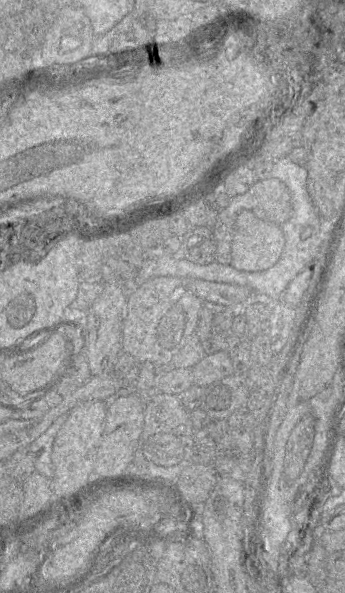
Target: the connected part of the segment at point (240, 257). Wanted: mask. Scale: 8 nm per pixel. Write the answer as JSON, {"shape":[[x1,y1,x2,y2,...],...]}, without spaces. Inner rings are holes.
{"shape":[[242,210,235,222,231,243,231,266,240,271,267,270,280,258,285,237,280,225,258,218,252,211]]}

